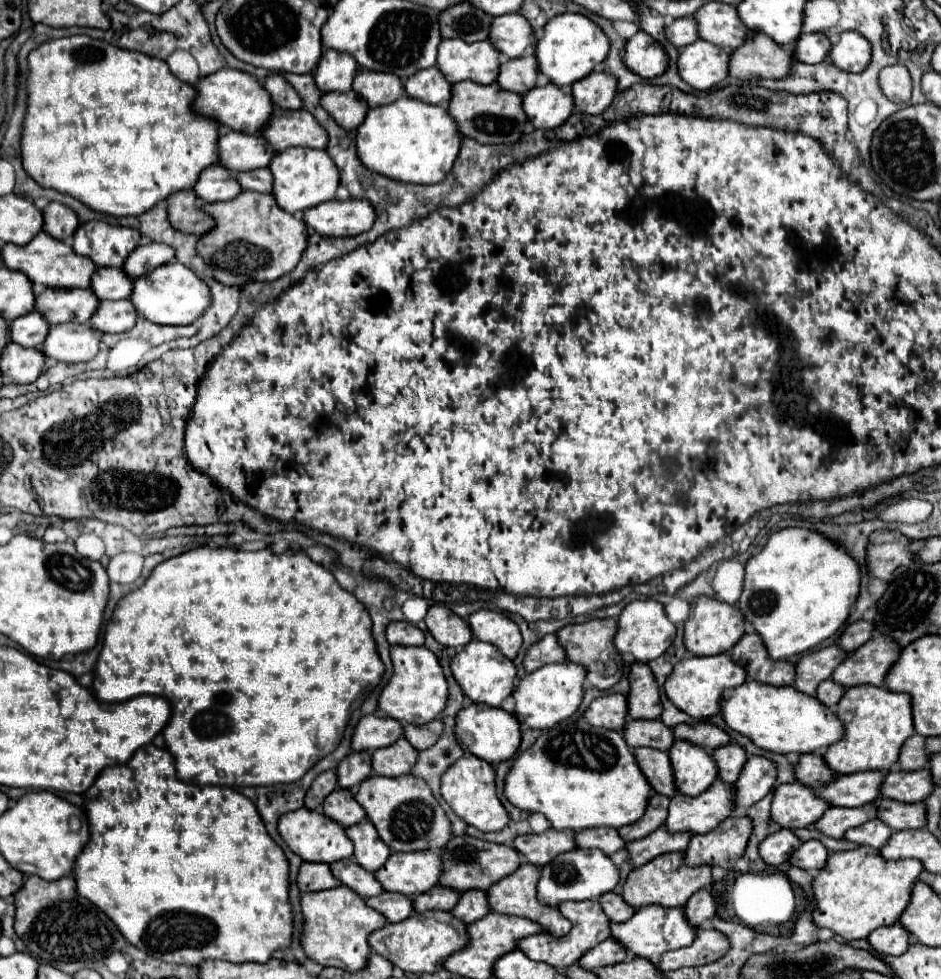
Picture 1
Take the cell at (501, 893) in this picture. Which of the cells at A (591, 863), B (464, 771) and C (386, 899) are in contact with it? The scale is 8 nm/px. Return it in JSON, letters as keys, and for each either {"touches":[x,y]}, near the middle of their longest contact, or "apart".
{"A":{"touches":[536,893]},"B":"apart","C":"apart"}

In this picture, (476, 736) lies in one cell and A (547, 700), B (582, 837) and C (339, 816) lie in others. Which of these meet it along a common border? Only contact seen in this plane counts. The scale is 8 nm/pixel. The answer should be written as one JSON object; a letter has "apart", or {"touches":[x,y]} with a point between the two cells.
{"A":{"touches":[516,719]},"B":"apart","C":"apart"}

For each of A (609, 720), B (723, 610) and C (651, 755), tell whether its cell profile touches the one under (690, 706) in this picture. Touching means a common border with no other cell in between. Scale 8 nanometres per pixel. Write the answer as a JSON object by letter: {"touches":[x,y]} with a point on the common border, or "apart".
{"A":"apart","B":{"touches":[707,655]},"C":"apart"}

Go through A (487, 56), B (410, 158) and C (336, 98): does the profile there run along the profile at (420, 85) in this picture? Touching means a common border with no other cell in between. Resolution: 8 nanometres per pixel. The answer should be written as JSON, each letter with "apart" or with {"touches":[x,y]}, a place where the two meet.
{"A":{"touches":[444,75]},"B":{"touches":[425,101]},"C":"apart"}

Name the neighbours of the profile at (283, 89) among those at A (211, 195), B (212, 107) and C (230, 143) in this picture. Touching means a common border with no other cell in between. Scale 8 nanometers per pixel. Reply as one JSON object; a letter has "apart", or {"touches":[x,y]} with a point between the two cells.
{"A":"apart","B":{"touches":[269,94]},"C":"apart"}

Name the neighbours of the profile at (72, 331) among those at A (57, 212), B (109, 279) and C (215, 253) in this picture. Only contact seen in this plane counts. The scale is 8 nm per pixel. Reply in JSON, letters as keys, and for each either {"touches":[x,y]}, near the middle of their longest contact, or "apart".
{"A":"apart","B":"apart","C":"apart"}

